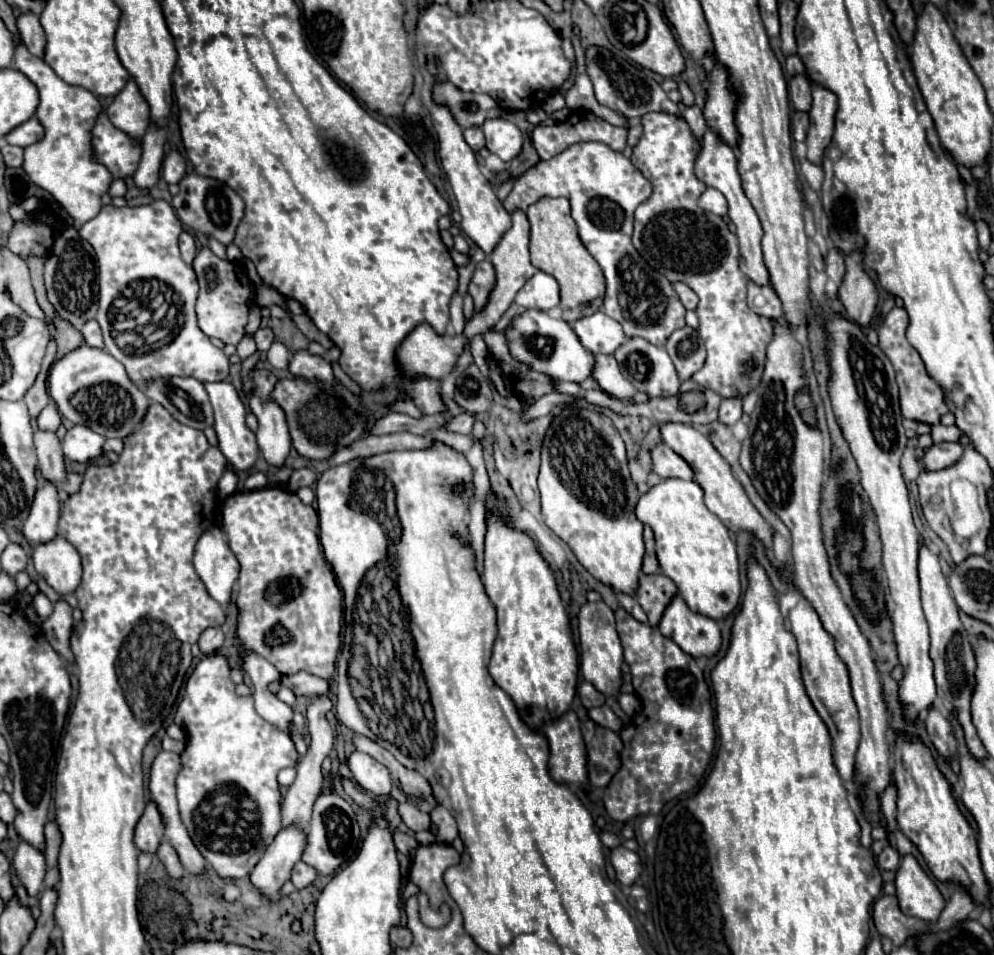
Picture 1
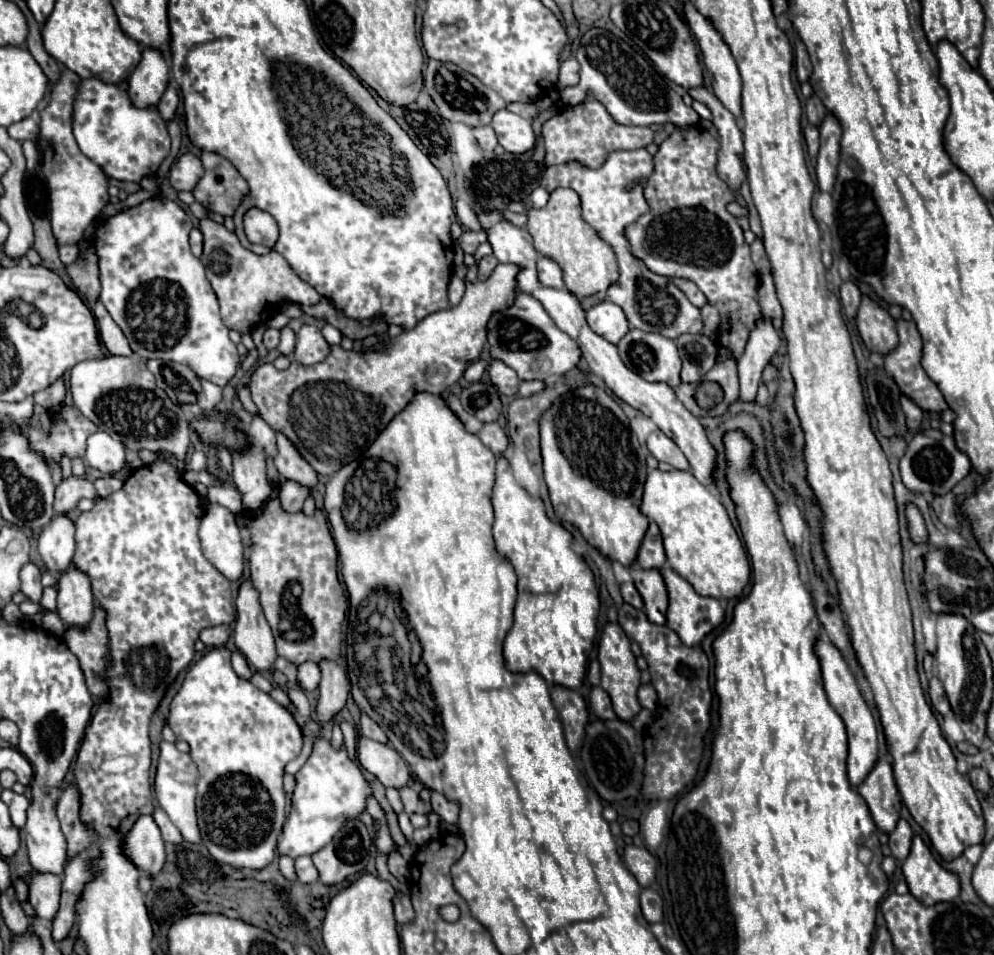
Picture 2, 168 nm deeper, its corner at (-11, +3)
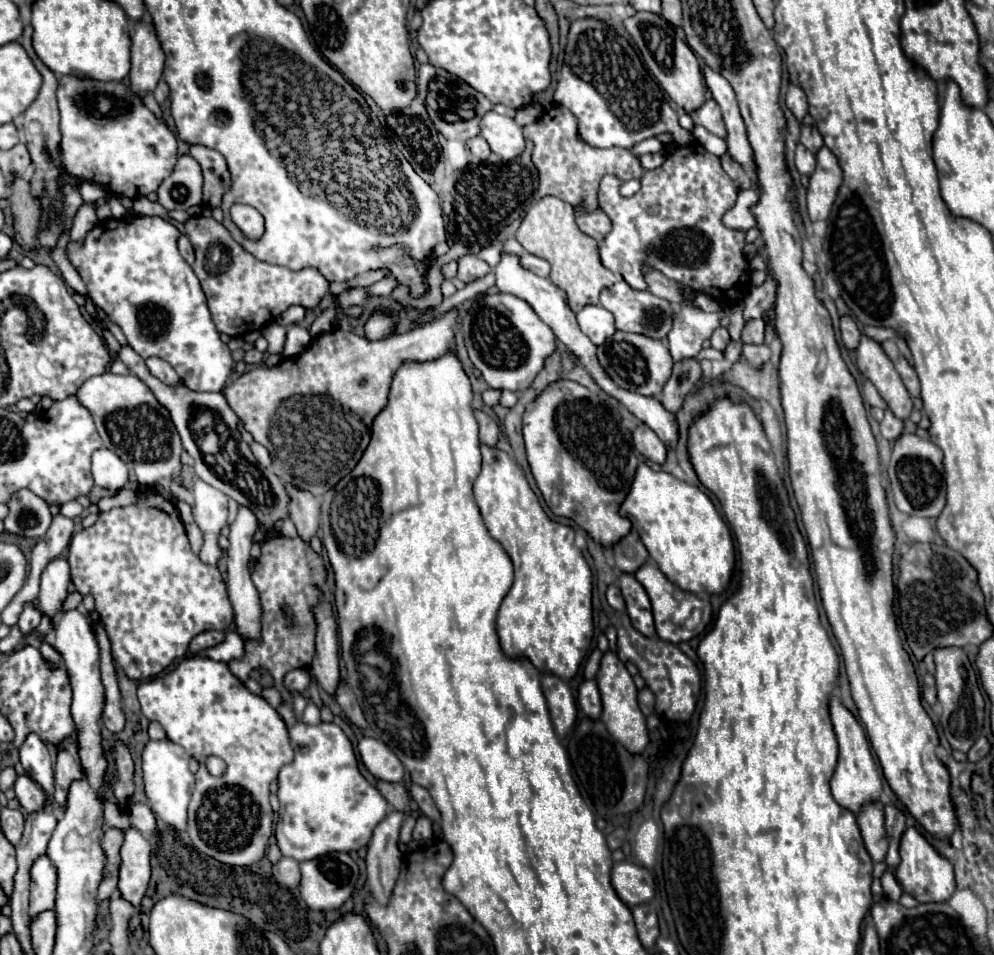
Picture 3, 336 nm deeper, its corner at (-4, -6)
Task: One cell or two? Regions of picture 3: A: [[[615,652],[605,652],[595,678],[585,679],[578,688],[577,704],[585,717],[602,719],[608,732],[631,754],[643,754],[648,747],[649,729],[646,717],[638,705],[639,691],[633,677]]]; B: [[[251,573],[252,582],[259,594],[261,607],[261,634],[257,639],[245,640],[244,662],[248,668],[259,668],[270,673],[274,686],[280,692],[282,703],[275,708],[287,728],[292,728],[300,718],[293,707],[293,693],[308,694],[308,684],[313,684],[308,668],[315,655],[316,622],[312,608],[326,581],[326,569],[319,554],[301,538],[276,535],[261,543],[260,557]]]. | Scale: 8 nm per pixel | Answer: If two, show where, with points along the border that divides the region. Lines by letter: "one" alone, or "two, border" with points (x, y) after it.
A: two, border (595, 678), (602, 706), (599, 718)
B: two, border (307, 668), (297, 667), (290, 669), (283, 676), (284, 686), (292, 693)

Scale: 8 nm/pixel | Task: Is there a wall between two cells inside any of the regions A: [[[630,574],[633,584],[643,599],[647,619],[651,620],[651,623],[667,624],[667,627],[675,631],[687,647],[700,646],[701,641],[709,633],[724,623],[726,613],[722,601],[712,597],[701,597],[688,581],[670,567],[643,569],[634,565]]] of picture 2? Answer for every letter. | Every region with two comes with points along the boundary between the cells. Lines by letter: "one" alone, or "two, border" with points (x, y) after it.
A: two, border (660, 569), (659, 571), (666, 585), (668, 597), (666, 623)

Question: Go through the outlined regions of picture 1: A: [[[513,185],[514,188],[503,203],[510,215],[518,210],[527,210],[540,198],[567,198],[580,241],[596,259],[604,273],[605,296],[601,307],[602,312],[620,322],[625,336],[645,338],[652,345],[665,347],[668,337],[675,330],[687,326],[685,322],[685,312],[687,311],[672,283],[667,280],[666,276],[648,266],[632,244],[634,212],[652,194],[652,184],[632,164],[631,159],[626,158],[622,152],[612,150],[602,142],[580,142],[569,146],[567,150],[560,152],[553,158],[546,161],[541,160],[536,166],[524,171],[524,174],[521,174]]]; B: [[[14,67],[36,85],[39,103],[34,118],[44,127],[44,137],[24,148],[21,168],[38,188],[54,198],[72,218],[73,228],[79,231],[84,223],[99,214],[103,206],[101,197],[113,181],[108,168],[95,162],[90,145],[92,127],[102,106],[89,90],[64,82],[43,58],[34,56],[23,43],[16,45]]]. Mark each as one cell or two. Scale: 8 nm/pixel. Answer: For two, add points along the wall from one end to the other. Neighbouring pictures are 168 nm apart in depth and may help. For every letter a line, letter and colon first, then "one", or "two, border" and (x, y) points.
A: one
B: one

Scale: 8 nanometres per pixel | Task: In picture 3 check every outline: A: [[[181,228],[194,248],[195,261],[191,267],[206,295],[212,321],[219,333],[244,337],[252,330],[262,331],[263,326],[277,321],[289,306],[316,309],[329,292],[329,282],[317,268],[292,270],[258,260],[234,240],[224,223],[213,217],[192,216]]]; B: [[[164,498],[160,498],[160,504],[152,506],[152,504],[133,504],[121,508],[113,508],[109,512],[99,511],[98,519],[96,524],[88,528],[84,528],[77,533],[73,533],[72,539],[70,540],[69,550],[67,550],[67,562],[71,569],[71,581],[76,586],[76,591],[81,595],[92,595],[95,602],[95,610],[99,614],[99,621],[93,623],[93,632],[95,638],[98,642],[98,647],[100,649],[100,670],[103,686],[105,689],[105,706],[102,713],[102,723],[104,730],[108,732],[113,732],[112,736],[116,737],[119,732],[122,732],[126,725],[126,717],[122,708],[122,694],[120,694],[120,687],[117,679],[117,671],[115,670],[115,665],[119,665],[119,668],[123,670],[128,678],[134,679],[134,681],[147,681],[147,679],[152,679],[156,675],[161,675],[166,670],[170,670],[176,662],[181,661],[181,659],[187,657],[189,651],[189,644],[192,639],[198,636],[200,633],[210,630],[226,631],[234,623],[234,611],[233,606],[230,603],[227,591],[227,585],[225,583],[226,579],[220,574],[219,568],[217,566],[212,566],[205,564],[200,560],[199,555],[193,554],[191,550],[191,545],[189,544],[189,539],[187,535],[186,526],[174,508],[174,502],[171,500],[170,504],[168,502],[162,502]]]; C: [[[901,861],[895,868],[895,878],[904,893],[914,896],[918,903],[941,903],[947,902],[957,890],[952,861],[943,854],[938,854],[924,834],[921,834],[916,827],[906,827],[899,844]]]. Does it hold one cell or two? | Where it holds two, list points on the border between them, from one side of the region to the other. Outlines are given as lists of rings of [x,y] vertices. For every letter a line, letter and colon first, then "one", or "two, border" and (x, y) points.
A: one
B: two, border (99, 620), (108, 638), (112, 659), (116, 663)
C: one

